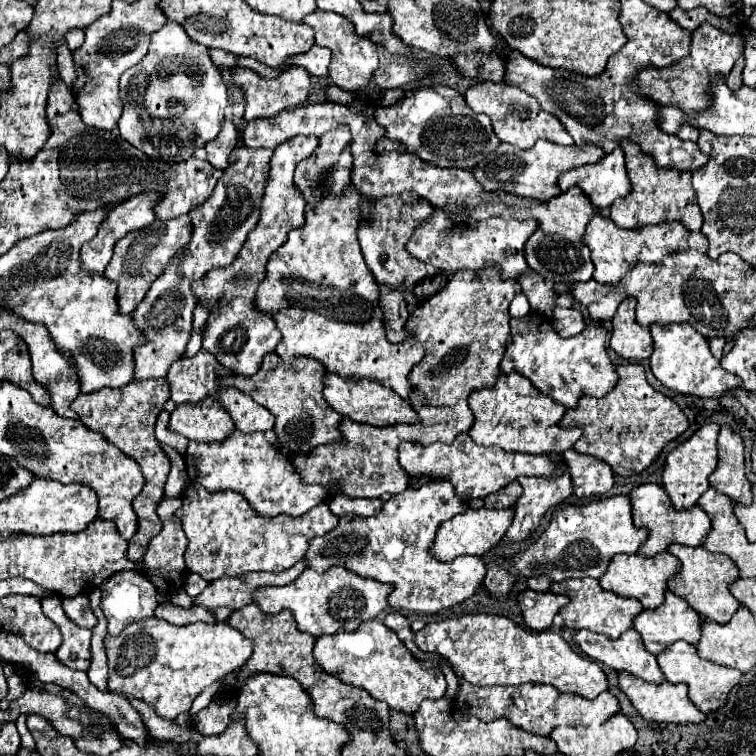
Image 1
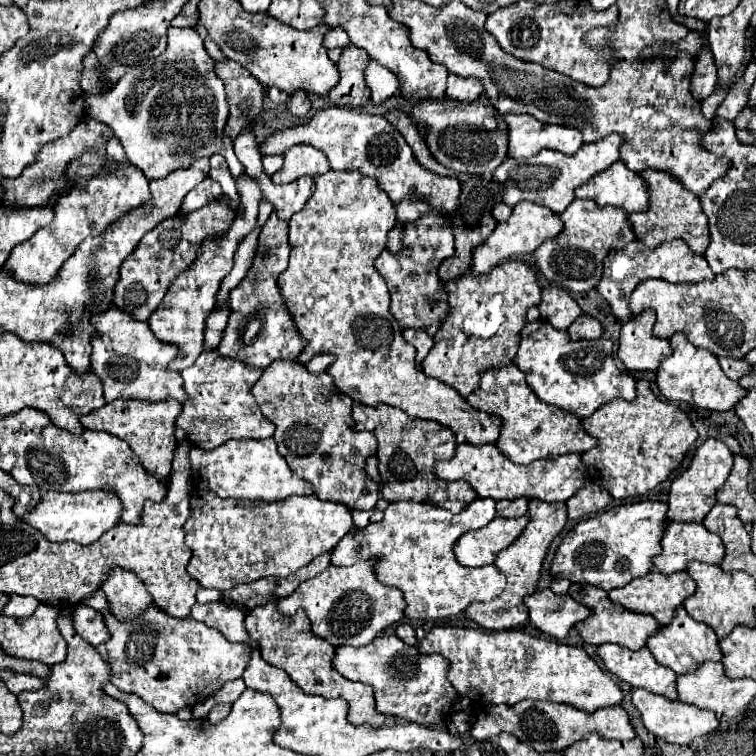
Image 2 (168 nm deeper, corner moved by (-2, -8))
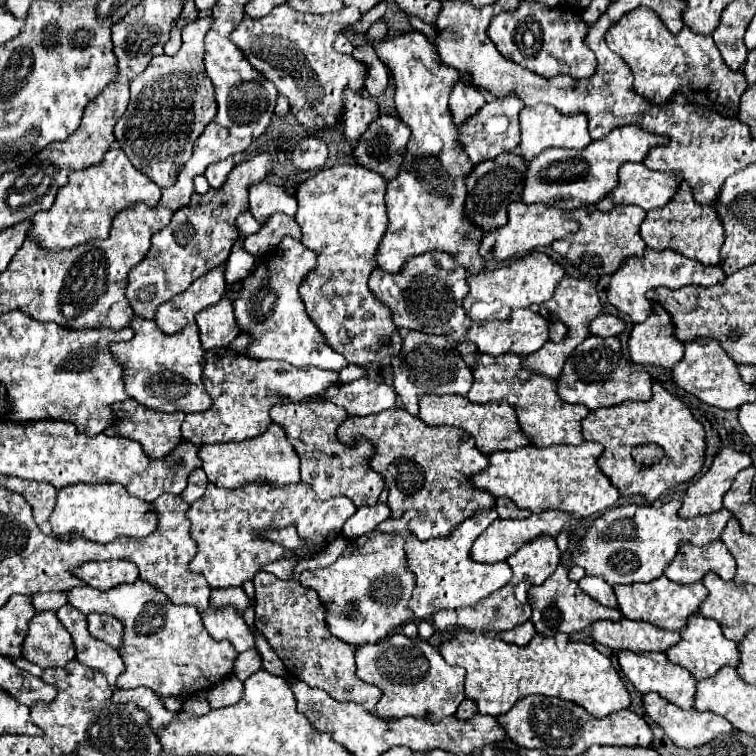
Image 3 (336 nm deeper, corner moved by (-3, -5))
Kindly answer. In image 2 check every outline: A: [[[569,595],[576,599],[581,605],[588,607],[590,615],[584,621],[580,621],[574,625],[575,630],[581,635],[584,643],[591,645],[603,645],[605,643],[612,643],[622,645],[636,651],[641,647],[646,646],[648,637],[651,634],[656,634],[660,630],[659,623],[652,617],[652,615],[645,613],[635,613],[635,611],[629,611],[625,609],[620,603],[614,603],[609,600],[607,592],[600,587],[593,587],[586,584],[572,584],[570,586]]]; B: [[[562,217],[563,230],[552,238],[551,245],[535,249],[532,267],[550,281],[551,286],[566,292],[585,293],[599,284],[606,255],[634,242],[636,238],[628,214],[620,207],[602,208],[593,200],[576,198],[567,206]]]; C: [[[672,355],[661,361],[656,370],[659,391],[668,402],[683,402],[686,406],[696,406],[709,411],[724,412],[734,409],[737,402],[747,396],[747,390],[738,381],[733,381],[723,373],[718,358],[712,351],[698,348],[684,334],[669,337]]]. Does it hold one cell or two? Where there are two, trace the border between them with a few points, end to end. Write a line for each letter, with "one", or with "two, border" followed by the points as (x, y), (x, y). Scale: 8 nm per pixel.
A: one
B: one
C: one

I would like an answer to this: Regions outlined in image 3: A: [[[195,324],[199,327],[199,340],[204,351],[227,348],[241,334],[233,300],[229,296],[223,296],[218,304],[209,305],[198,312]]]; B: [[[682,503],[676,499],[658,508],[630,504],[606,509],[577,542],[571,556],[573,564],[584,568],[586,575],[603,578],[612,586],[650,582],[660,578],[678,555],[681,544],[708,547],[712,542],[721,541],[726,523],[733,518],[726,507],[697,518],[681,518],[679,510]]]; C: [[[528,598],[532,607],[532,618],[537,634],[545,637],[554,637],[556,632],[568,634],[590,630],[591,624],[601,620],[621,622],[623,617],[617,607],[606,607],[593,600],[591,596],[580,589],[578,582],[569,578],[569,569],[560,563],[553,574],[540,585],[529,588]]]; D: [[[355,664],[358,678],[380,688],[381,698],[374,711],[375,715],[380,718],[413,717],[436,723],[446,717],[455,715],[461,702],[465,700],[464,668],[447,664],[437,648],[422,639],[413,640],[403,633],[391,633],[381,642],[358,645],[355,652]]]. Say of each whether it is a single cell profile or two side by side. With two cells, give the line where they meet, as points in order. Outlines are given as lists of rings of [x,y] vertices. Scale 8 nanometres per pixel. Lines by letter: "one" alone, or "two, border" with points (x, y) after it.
A: one
B: one
C: one
D: one

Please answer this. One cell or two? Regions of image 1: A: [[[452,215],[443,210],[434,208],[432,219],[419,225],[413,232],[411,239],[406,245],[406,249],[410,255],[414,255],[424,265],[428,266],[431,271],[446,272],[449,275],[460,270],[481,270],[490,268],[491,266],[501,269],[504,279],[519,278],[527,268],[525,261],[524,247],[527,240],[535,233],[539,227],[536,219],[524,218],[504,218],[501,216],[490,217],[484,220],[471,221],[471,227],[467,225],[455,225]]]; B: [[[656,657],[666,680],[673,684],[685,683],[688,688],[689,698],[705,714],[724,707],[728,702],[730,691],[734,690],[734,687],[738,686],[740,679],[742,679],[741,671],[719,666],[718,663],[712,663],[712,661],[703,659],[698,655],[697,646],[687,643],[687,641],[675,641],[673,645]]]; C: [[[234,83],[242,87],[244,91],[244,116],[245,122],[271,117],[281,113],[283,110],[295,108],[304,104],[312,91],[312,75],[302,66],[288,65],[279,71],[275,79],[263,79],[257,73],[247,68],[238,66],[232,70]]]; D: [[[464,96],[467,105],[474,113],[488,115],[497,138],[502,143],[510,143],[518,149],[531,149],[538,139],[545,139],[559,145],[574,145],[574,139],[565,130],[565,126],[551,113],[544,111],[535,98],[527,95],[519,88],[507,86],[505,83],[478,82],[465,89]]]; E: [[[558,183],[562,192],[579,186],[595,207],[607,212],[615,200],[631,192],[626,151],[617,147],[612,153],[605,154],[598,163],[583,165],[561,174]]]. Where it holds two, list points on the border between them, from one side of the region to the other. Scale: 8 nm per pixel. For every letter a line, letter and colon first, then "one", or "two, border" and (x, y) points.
A: one
B: one
C: one
D: one
E: one

